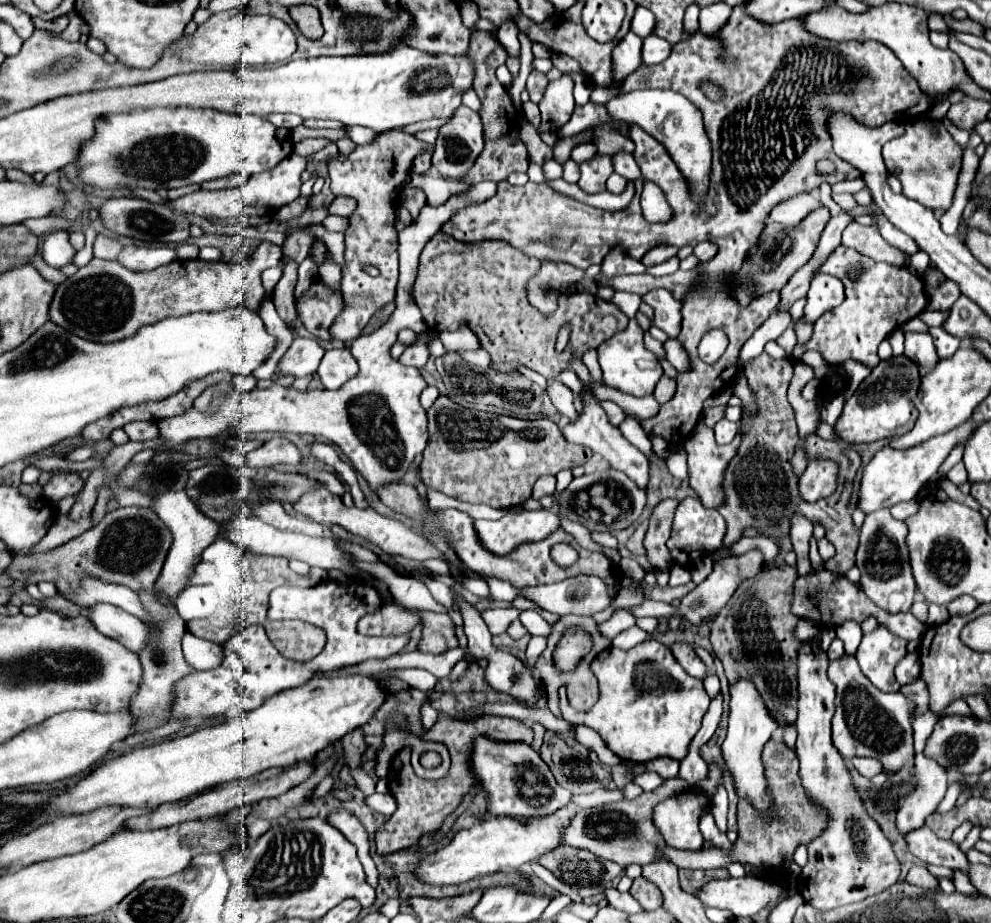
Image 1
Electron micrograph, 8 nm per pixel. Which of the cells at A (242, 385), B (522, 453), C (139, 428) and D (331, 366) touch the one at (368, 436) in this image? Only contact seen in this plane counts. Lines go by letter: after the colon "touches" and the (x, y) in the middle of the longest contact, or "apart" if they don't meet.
A: touches (246, 392)
B: touches (427, 430)
C: touches (158, 428)
D: touches (350, 378)

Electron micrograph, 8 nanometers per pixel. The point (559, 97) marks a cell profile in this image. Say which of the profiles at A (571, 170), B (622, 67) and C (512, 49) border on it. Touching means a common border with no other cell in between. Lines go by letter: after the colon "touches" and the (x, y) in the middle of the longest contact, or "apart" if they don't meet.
A: apart
B: apart
C: apart

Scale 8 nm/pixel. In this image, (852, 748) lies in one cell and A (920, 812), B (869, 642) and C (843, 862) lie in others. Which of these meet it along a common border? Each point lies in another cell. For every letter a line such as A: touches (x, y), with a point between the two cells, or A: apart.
A: touches (914, 767)
B: touches (869, 679)
C: touches (833, 713)

